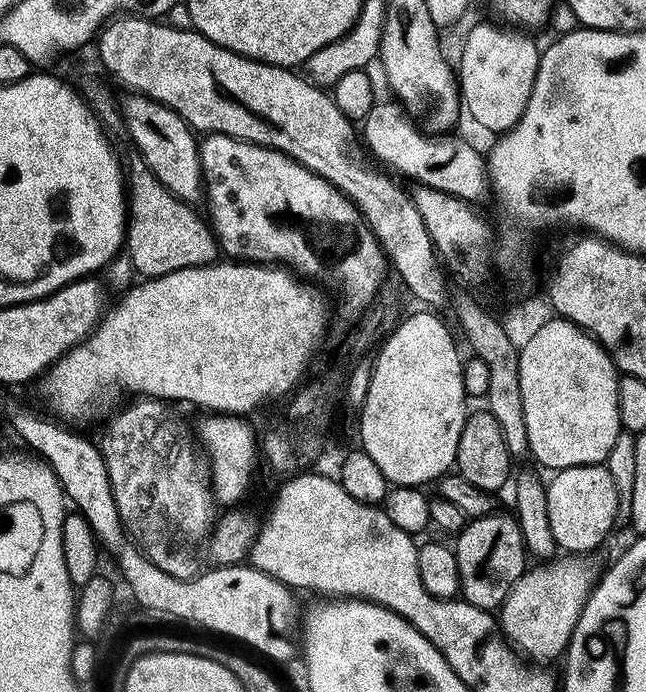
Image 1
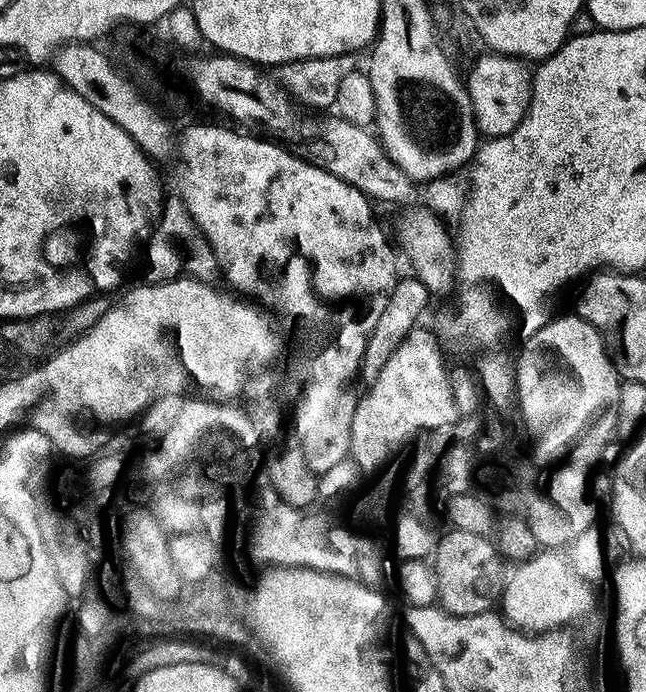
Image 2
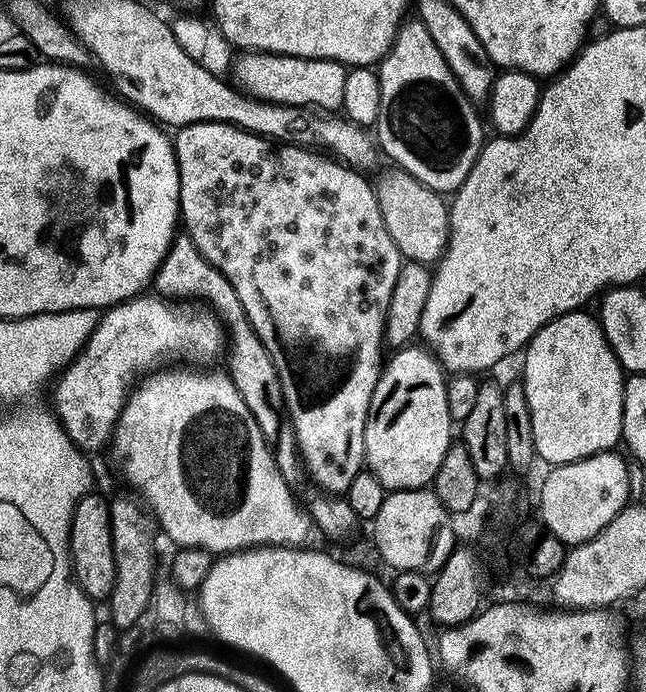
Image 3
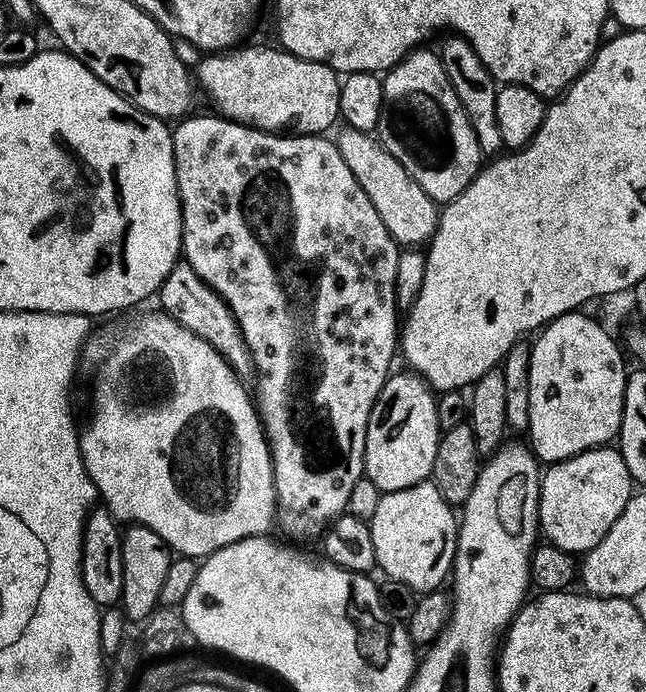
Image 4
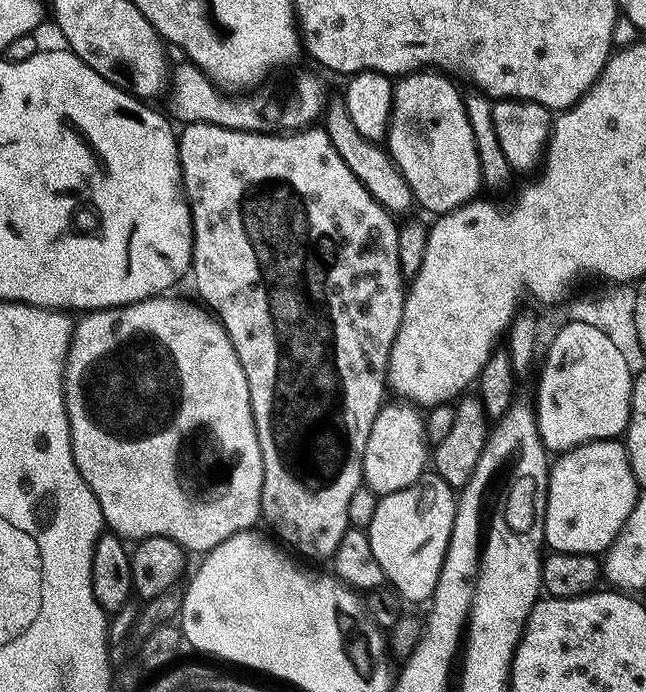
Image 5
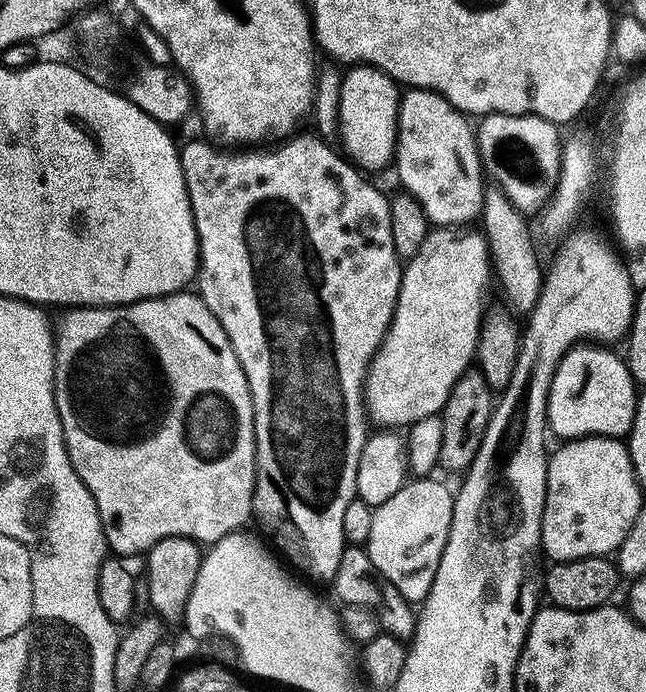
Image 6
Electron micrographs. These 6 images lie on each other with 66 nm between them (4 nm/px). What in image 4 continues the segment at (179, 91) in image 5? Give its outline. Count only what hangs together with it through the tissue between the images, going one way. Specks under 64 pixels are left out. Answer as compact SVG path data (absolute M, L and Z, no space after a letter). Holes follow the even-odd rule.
M279 46L243 48L221 54L205 55L208 57L194 68L194 76L199 87L201 84L212 95L212 104L216 107L213 109L225 120L236 120L250 128L259 128L261 132L280 134L285 130L291 130L296 134L314 136L327 133L329 131L327 128L335 120L341 119L340 85L342 80L330 66L322 62L298 58Z

